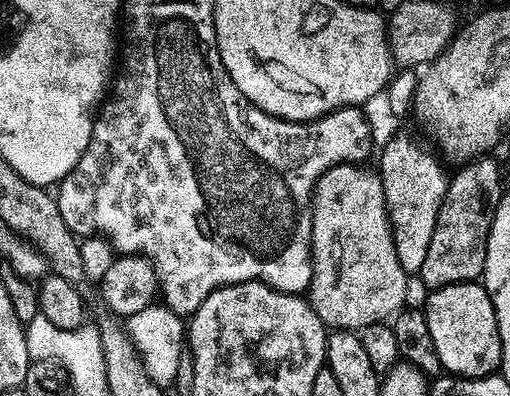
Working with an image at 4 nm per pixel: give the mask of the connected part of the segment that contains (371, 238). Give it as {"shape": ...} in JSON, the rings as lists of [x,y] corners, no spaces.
{"shape":[[[347,162],[327,168],[326,173],[316,182],[314,199],[310,201],[312,278],[308,299],[312,310],[316,310],[316,318],[320,318],[327,329],[340,332],[358,332],[373,324],[389,321],[407,303],[408,274],[400,266],[400,258],[396,258],[396,242],[392,242],[382,178],[373,167],[366,167],[370,166]]]}

